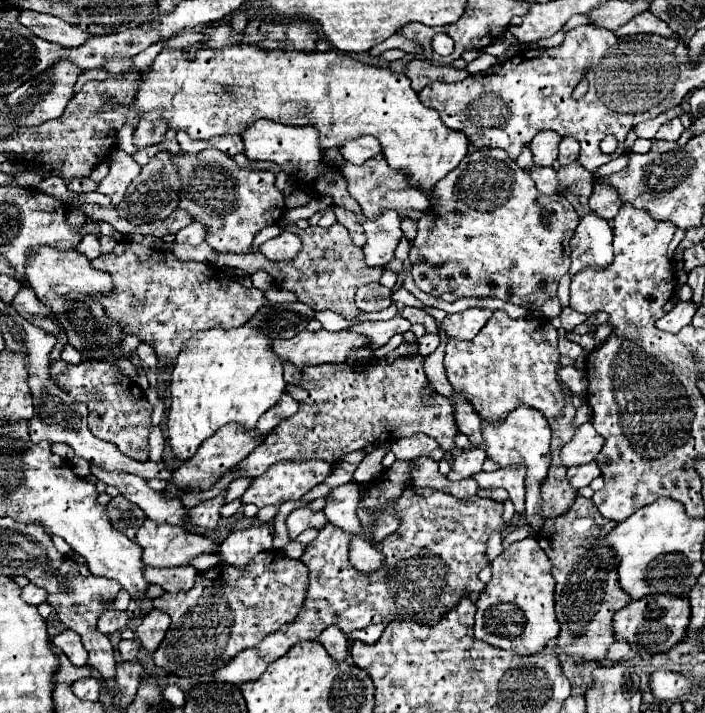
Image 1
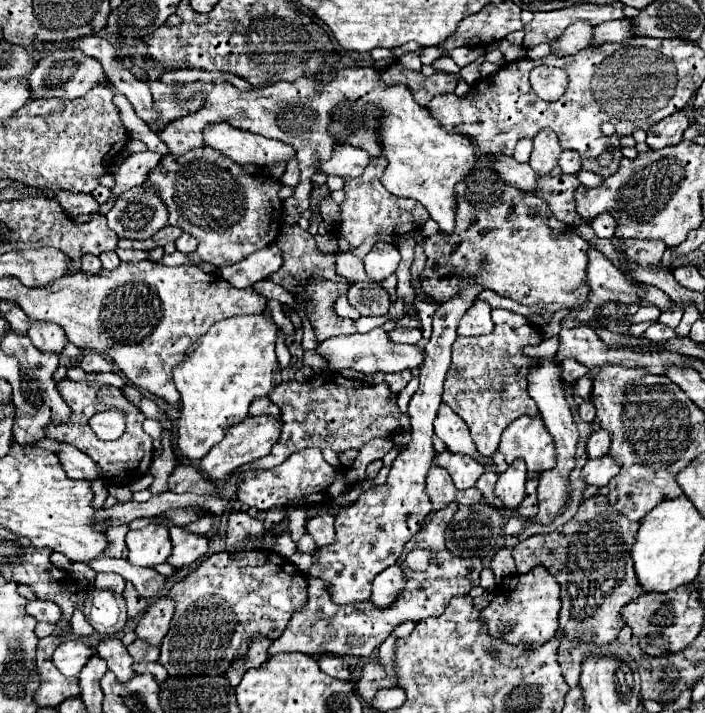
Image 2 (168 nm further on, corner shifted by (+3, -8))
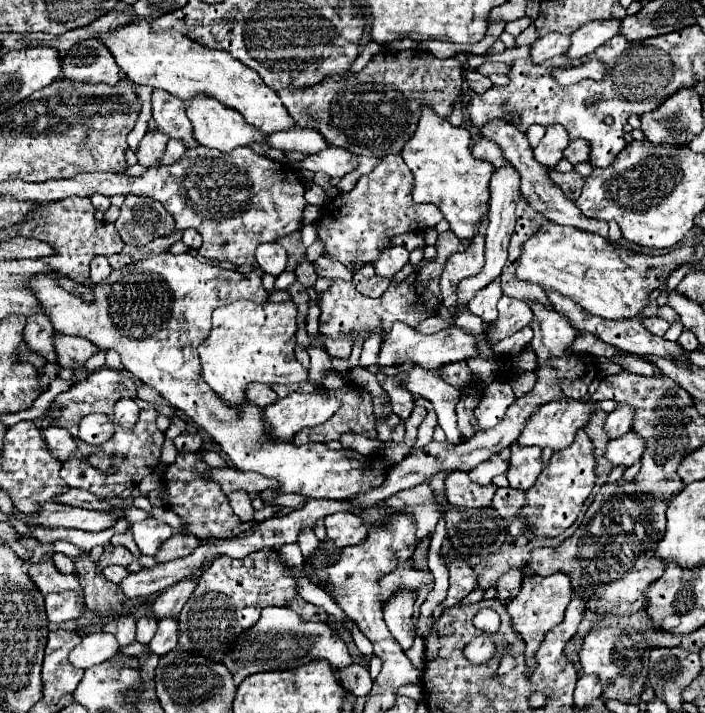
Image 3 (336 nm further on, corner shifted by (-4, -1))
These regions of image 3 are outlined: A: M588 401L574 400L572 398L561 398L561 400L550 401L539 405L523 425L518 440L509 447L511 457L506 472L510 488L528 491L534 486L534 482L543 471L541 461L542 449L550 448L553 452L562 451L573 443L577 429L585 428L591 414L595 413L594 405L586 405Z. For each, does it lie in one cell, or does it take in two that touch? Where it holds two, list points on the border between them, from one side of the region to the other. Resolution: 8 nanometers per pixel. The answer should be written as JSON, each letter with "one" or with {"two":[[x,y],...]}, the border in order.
{"A":{"two":[[515,443],[519,446],[534,445],[541,449]]}}

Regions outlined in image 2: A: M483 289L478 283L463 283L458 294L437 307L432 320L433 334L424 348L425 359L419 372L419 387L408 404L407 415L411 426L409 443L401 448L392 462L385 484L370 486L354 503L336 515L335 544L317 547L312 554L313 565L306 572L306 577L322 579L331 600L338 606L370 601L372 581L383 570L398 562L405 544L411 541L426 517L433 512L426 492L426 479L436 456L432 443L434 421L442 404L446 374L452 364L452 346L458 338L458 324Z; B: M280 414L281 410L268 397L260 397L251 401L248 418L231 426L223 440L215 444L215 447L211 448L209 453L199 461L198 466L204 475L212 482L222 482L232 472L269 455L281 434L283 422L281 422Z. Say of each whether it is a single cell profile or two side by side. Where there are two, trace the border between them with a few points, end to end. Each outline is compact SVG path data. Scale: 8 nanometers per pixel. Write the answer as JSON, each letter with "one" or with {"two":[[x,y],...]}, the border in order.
{"A":"one","B":{"two":[[248,417],[264,414],[279,417]]}}

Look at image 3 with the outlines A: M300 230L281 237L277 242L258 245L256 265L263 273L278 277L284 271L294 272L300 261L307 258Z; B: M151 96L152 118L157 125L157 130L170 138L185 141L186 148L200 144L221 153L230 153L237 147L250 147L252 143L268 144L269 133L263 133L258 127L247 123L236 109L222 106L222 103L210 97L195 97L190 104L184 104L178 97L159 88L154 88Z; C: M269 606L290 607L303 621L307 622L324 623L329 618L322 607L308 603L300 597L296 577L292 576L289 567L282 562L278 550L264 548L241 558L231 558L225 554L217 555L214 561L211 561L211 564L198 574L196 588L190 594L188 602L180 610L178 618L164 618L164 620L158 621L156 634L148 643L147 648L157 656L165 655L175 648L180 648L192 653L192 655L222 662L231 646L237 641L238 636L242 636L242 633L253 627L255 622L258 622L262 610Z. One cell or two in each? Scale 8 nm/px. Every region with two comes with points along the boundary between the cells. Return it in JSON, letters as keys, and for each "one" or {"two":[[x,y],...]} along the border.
{"A":{"two":[[277,241],[287,254],[285,270]]},"B":{"two":[[185,104],[185,112],[190,121],[192,136],[196,143]]},"C":{"two":[[177,618],[178,633],[177,647]]}}

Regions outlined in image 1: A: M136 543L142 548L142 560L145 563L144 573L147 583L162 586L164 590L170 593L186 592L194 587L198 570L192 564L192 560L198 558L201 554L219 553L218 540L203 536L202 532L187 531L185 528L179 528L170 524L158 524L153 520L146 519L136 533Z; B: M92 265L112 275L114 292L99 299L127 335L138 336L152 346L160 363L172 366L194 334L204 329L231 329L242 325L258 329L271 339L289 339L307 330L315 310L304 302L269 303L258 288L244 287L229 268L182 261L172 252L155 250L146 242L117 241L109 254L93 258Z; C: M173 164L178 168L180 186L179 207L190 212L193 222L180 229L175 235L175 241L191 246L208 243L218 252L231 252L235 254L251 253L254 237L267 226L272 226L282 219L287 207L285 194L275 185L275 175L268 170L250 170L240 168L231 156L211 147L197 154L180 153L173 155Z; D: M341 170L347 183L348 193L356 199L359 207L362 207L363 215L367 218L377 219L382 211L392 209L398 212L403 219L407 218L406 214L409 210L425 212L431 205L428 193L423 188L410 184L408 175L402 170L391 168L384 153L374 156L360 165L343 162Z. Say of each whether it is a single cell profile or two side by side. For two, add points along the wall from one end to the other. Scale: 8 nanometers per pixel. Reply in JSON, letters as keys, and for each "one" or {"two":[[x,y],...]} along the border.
{"A":{"two":[[145,565],[154,567],[189,565]]},"B":{"two":[[268,303],[262,305],[245,324]]},"C":{"two":[[193,221],[197,221],[205,227],[205,242]]},"D":"one"}

